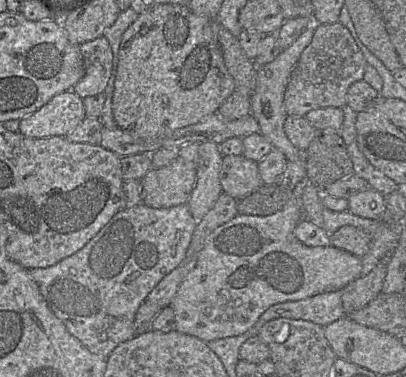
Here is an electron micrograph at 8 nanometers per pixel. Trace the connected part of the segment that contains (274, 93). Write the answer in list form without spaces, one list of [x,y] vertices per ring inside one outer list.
[[[314,24],[305,28],[300,36],[270,63],[257,68],[257,80],[254,91],[251,94],[251,113],[257,120],[260,133],[272,144],[274,149],[281,151],[287,161],[300,160],[303,153],[300,152],[288,139],[284,131],[284,122],[287,114],[284,109],[284,92],[291,73],[297,64],[301,53],[309,45],[314,34]]]

